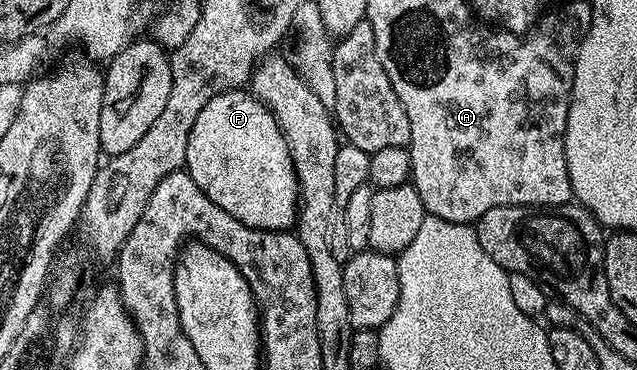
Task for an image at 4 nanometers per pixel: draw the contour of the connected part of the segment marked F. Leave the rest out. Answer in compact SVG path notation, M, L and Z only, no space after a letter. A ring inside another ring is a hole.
M248 90L219 93L219 97L211 97L211 101L203 105L195 125L191 125L191 137L187 137L184 170L208 199L215 201L219 209L227 209L227 213L231 213L235 221L243 221L243 225L264 231L288 231L296 224L299 192L289 146L269 108Z

